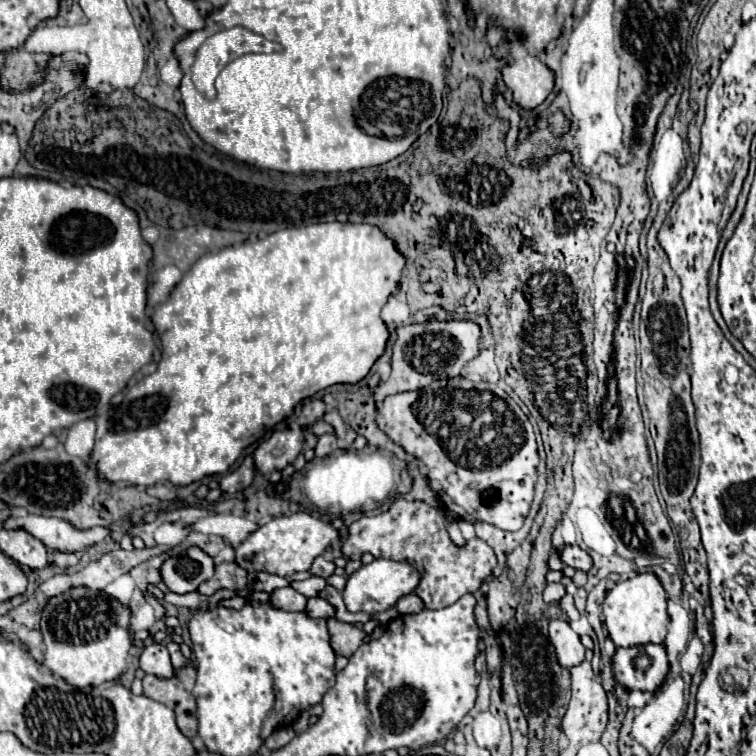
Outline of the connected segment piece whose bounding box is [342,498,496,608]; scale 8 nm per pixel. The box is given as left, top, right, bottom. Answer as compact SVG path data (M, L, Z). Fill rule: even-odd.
M396 498L388 512L362 516L352 522L348 526L348 542L342 546L342 552L348 558L370 552L374 558L410 562L422 574L416 594L424 600L426 608L446 608L464 594L474 594L496 566L496 556L484 540L472 538L472 542L456 546L446 532L446 516L440 508L404 498Z

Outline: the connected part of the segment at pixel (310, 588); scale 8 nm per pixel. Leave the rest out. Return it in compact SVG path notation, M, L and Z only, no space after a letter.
M310 576L310 578L304 580L304 582L290 582L290 586L292 586L296 592L300 592L302 596L312 598L312 596L318 596L318 592L326 586L326 580L324 580L324 578Z

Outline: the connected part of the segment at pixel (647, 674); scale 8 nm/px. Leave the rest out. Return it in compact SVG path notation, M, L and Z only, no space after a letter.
M662 644L618 648L612 670L624 688L656 692L668 674L666 650Z

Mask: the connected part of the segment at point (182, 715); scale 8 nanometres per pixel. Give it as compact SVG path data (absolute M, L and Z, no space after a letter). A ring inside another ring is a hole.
M192 664L180 668L170 680L144 676L144 696L172 708L176 714L178 728L188 738L194 738L198 728L196 702L192 696L194 682L196 682L196 668Z

